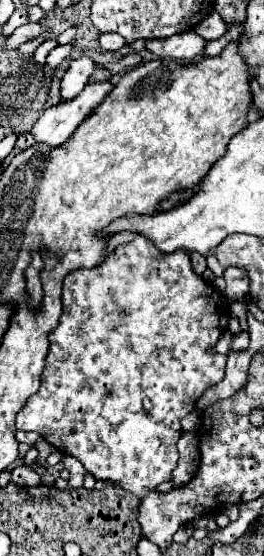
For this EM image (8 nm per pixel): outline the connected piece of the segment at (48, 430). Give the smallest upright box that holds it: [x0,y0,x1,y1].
[17,237,231,499]

